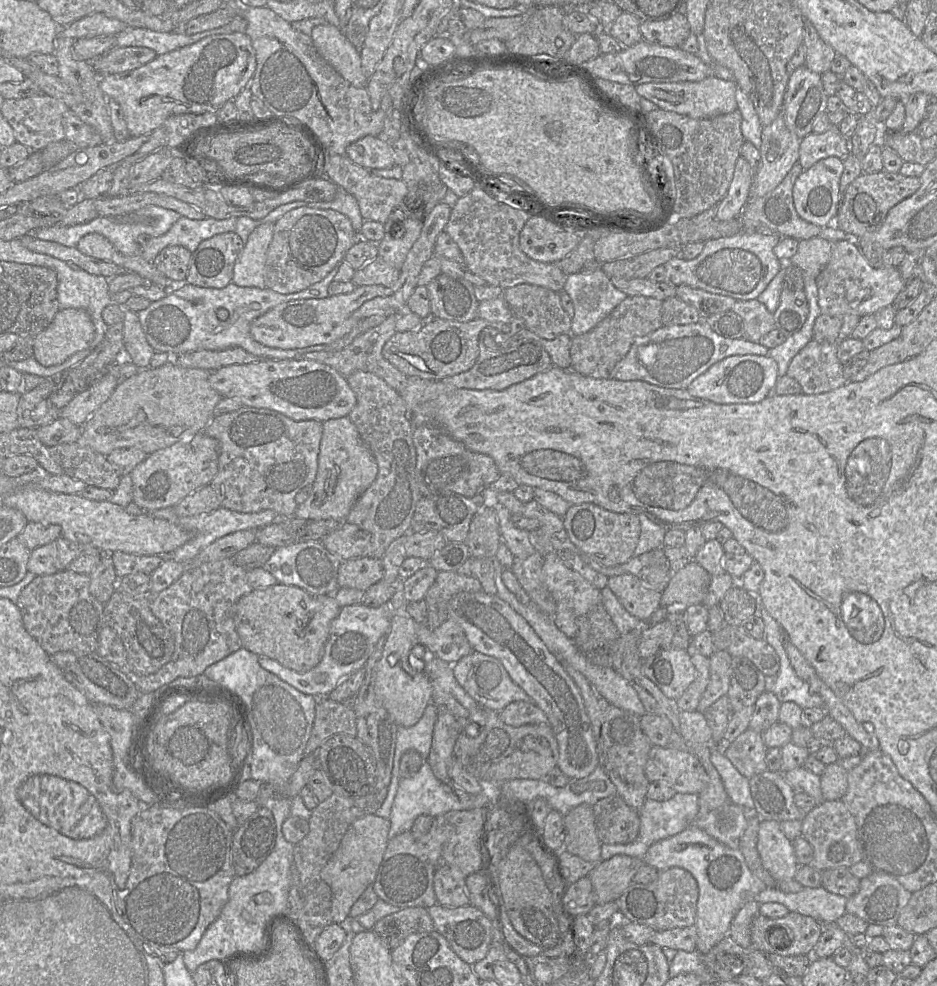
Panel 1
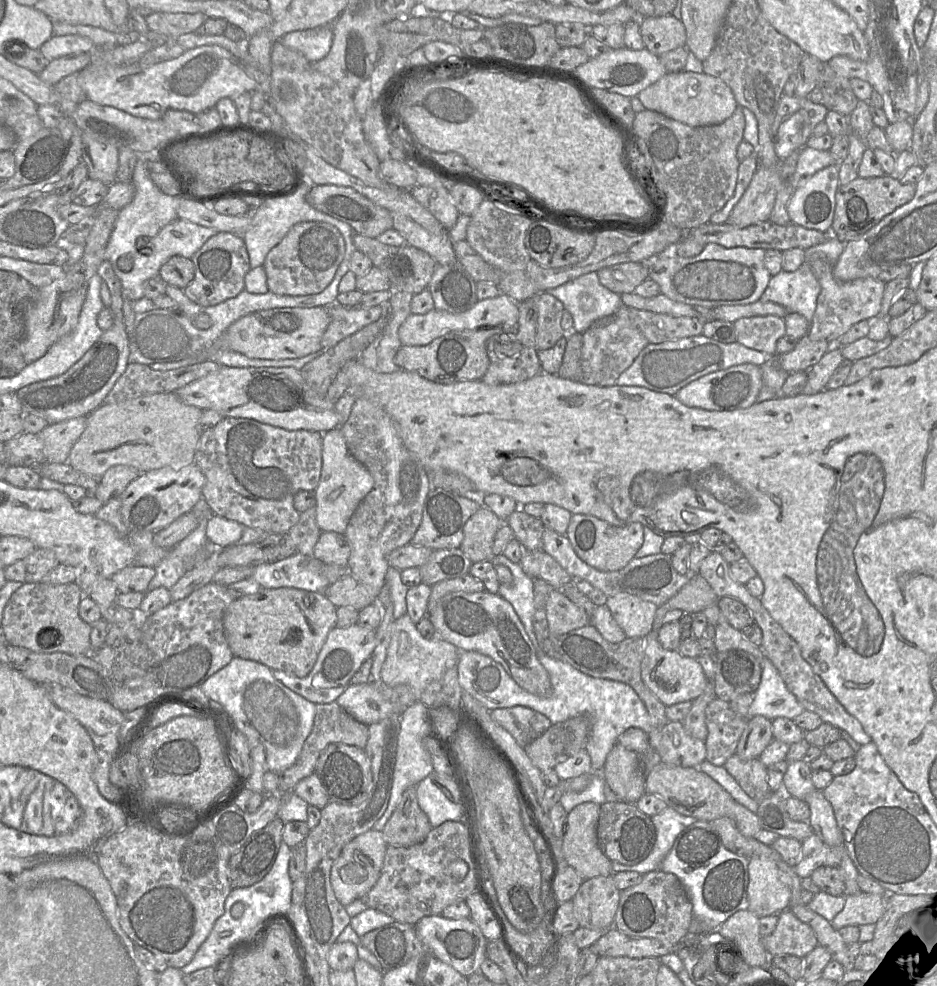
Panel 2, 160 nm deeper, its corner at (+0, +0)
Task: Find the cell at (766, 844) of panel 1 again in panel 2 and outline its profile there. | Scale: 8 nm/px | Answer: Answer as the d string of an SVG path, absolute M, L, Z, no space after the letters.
M749 858L748 910L758 918L779 915L789 909L791 890L781 879L780 869L768 858Z

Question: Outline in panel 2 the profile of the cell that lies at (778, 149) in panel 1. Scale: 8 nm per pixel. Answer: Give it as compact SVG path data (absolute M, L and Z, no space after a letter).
M759 166L728 223L739 228L769 220L781 185L780 167Z

